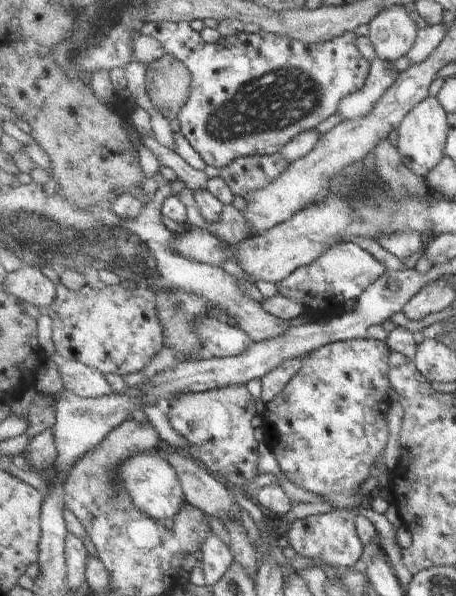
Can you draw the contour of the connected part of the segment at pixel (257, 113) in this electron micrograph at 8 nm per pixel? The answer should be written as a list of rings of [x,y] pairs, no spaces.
[[[146,22],[140,34],[160,41],[168,54],[175,55],[190,70],[193,88],[178,117],[181,133],[206,165],[225,168],[238,158],[271,156],[281,152],[295,137],[316,129],[330,115],[339,113],[341,101],[360,92],[372,68],[358,49],[356,33],[348,32],[325,42],[306,43],[288,34],[260,29],[258,34],[239,31],[217,42],[206,43],[189,22]]]

